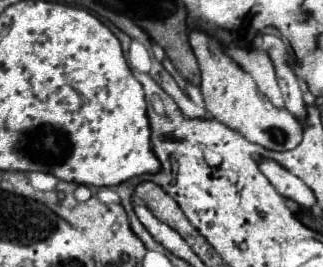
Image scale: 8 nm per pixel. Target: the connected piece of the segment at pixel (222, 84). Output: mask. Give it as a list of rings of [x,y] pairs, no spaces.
[[[191,32],[189,42],[201,68],[201,94],[211,118],[227,124],[231,130],[267,150],[283,152],[299,146],[303,138],[303,124],[285,108],[273,106],[259,90],[255,80],[245,70],[241,70],[239,64],[235,64],[211,36],[205,32]]]

